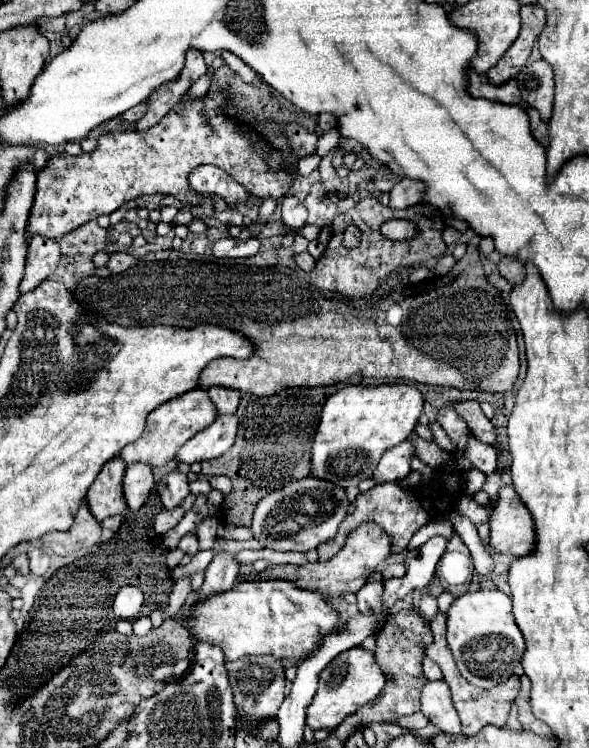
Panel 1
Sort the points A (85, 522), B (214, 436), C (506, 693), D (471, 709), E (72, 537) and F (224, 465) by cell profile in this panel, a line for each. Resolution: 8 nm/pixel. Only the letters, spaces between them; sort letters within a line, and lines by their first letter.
A E
B
C D
F

